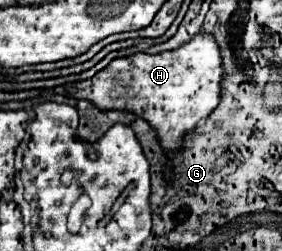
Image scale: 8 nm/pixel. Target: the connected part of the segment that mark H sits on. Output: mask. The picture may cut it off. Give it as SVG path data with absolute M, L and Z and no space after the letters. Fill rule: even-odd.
M199 31L189 43L183 43L181 47L177 47L173 51L163 51L159 55L135 53L131 57L113 59L95 77L75 83L71 97L75 97L75 99L89 99L95 107L101 107L103 111L119 109L119 111L135 113L137 117L145 119L157 131L159 143L161 143L165 155L169 155L169 151L173 151L173 153L179 151L181 143L183 143L183 135L193 131L197 127L197 123L201 119L207 119L211 115L211 111L219 105L223 77L225 77L225 71L221 67L221 51L219 51L217 41L213 39L211 33Z

